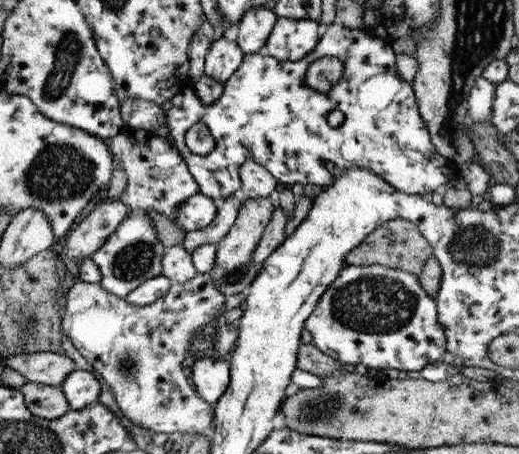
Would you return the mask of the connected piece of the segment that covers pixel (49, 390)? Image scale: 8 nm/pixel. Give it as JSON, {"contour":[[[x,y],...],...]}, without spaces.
{"contour":[[[28,382],[19,390],[24,395],[29,411],[43,419],[57,419],[70,410],[69,402],[59,386]]]}

